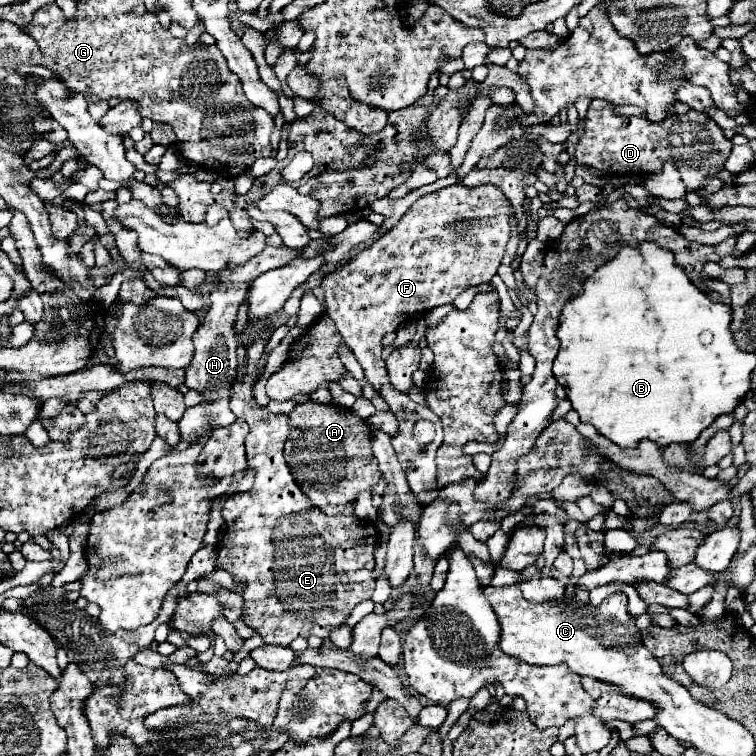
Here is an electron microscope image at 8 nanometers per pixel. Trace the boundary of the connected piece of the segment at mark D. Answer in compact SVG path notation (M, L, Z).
M592 100L590 108L588 108L588 116L586 116L586 124L584 124L584 134L576 146L576 162L580 166L588 166L600 174L606 176L620 176L620 174L636 174L636 176L648 176L648 174L658 174L662 172L664 164L668 160L672 160L684 180L684 184L688 186L688 190L698 192L700 184L706 180L706 176L724 170L724 162L728 160L728 154L732 150L732 142L724 136L722 128L708 118L702 112L690 110L686 114L672 114L668 116L668 120L664 120L664 124L652 124L650 120L642 118L642 116L622 116L614 110L614 106L606 100Z

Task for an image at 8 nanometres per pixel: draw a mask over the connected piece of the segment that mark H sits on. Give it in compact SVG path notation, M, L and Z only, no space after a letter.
M216 286L210 292L210 310L194 334L194 358L192 364L186 368L186 386L204 394L204 400L218 400L220 396L228 396L228 384L236 378L236 336L234 336L234 322L236 310L246 296L246 286Z

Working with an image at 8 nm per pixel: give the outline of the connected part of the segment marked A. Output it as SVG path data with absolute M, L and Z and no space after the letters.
M296 404L288 414L290 436L284 446L288 468L300 490L324 514L340 514L354 502L360 492L372 492L374 484L382 478L372 452L368 424L352 410L336 404Z

